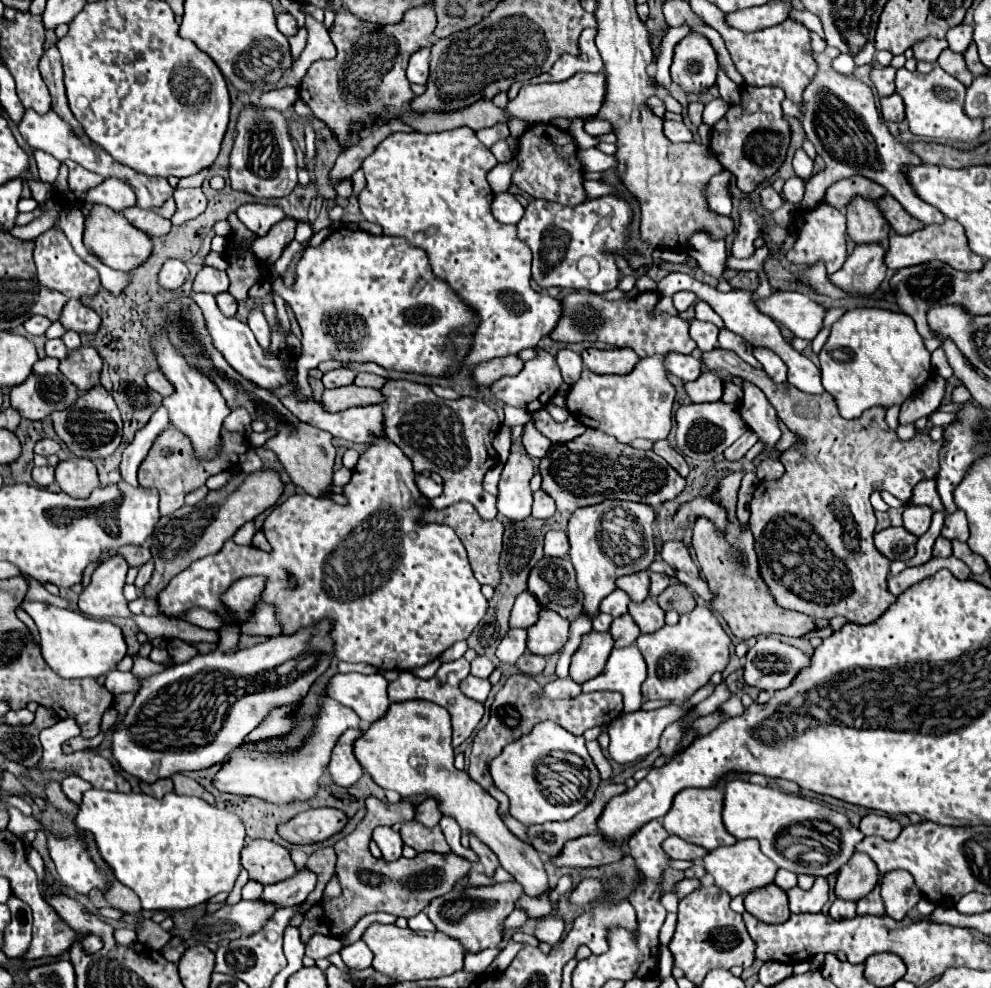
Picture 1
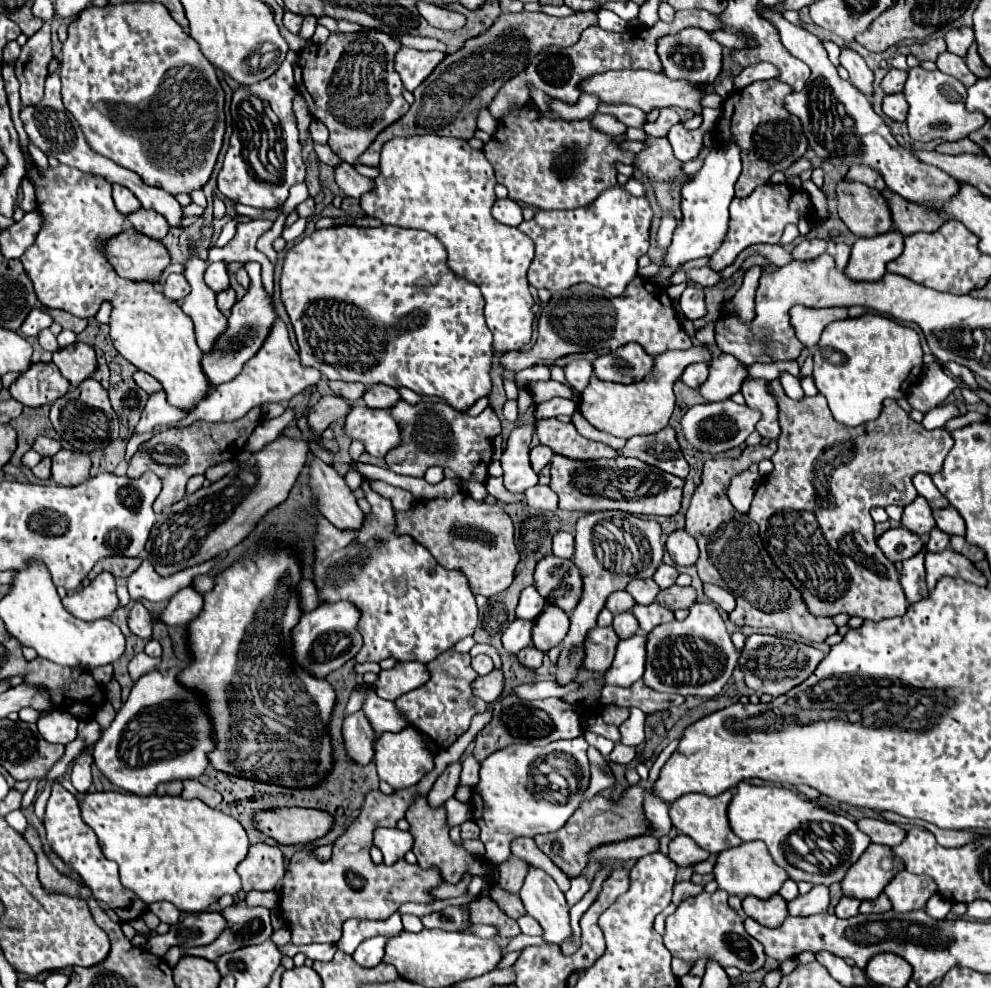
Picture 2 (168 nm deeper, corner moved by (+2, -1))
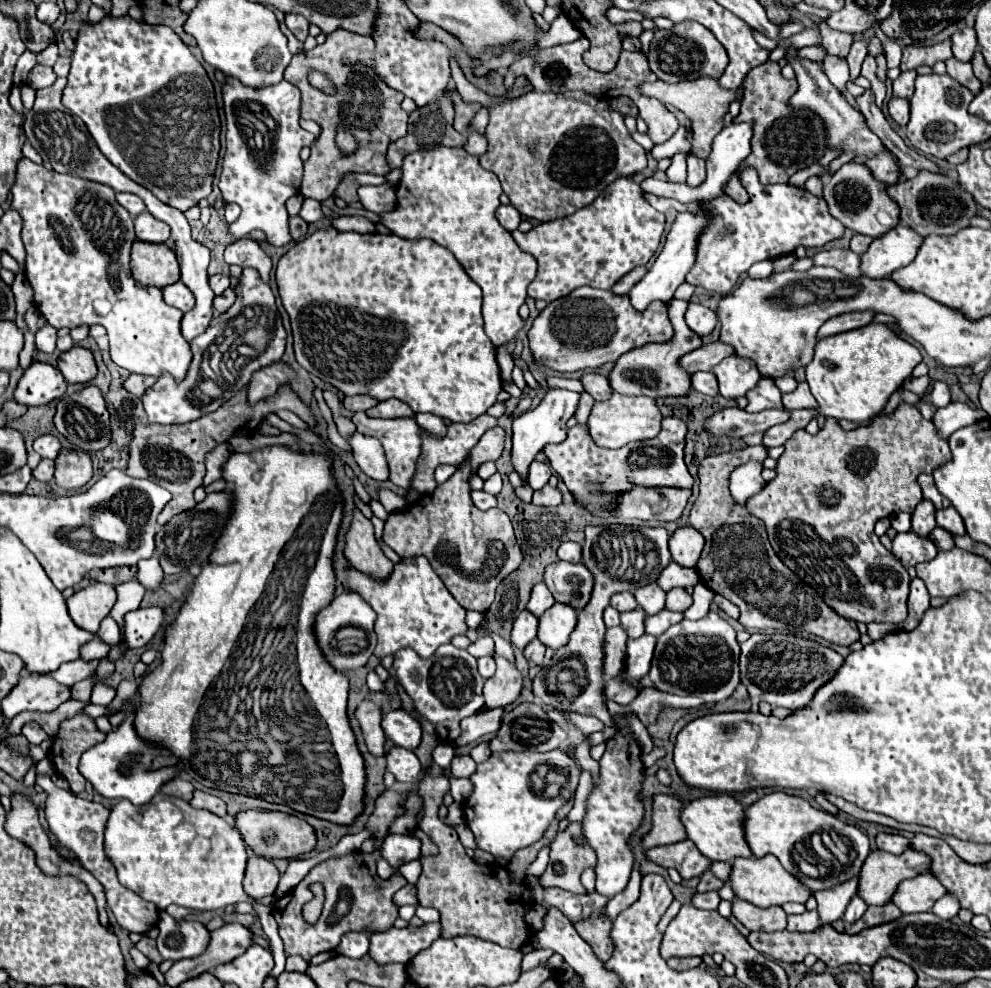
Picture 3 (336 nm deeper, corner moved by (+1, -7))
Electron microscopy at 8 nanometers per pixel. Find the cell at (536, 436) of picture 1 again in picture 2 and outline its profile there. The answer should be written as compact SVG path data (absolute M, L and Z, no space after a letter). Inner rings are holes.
M536 446L536 448L532 448L532 452L530 452L530 462L532 462L532 468L534 468L534 472L536 474L540 474L540 470L546 466L546 464L550 464L550 460L552 460L552 452L546 448L546 446Z

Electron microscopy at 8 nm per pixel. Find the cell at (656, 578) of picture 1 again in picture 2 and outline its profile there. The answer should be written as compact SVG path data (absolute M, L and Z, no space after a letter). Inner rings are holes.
M660 564L658 570L656 570L656 574L654 574L654 582L664 590L664 588L670 588L670 586L676 582L678 574L680 574L680 572L676 570L676 566Z

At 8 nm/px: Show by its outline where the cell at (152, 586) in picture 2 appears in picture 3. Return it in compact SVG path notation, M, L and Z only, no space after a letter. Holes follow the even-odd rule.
M147 558L147 560L141 560L139 564L139 572L137 572L137 580L141 582L141 586L145 586L145 590L159 590L161 584L163 584L164 572L161 570L161 566L158 558Z

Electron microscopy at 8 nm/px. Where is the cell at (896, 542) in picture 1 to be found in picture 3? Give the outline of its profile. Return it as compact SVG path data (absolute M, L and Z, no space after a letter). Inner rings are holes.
M915 532L897 534L893 538L893 556L905 566L915 566L919 562L929 562L937 556L937 548L929 538L921 538Z

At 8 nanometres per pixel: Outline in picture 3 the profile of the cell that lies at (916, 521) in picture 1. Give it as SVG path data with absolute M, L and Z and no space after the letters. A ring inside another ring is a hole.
M921 500L911 514L913 522L913 532L919 536L929 536L929 532L937 526L935 524L935 506L929 500Z

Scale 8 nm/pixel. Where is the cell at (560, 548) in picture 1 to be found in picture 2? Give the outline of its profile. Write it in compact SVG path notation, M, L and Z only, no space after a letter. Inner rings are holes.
M558 532L554 536L552 552L558 558L572 558L572 554L574 554L574 536L568 534L568 532Z

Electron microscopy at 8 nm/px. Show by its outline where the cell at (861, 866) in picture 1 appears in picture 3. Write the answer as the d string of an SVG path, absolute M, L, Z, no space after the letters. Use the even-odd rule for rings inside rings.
M907 848L903 854L895 856L883 850L873 850L861 868L857 896L869 906L887 904L899 882L925 872L929 872L929 856L923 852Z

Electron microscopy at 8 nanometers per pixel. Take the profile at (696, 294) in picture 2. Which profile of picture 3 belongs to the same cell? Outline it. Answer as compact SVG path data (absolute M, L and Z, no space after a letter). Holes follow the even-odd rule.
M689 302L685 320L693 332L697 332L699 336L705 336L705 334L713 332L713 328L717 324L717 314L713 310L697 304L697 302Z

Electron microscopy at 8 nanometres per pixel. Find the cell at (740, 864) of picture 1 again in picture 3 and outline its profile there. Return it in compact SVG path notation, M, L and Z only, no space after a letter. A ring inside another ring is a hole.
M773 854L763 858L735 858L727 884L733 888L735 898L747 900L759 908L781 906L785 902L807 902L811 896L811 890L799 884L799 880L795 880L795 876L791 876Z

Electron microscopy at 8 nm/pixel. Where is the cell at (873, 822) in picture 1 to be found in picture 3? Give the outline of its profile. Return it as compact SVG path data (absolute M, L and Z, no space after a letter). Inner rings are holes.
M879 832L875 842L877 842L879 850L891 852L891 854L901 854L909 846L909 840L905 836L901 836L901 834L887 834L887 832Z

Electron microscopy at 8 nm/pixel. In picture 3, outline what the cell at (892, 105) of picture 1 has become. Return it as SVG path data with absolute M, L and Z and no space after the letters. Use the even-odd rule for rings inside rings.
M891 98L887 108L889 108L889 116L899 126L907 126L907 122L909 122L909 100L907 98Z

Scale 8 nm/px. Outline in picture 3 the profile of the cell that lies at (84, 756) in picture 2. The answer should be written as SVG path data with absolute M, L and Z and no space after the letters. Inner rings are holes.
M81 710L77 716L61 722L57 736L59 744L55 744L49 758L53 760L55 770L71 784L71 792L79 794L85 790L87 784L87 780L79 772L79 758L85 750L103 742L105 734L101 734L95 722Z

